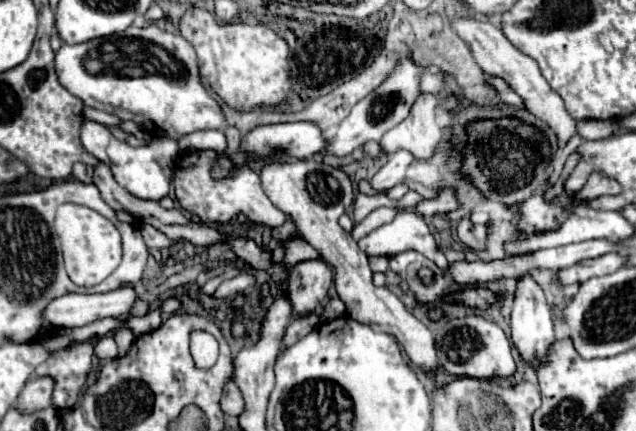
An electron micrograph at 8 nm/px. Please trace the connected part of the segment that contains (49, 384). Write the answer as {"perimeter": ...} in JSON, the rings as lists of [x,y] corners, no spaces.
{"perimeter":[[[34,378],[26,382],[22,394],[16,400],[16,408],[22,412],[34,412],[52,406],[52,390],[54,390],[54,380],[52,378]]]}

